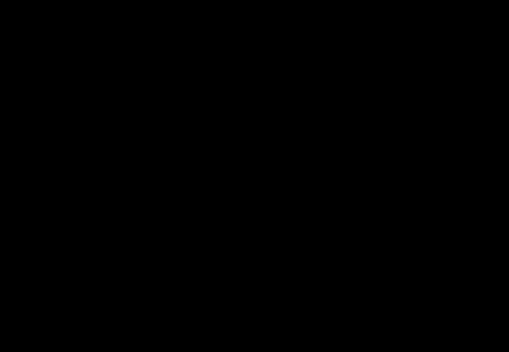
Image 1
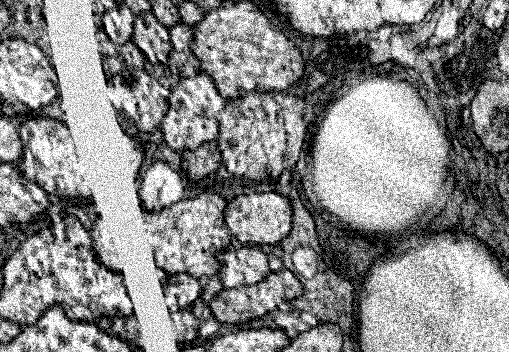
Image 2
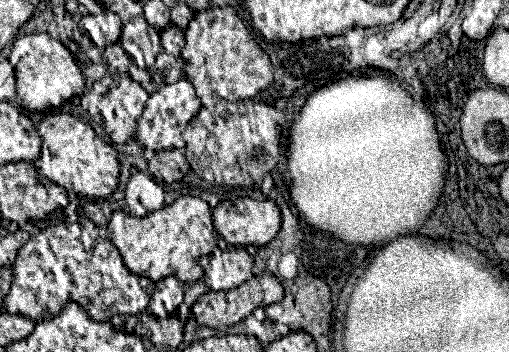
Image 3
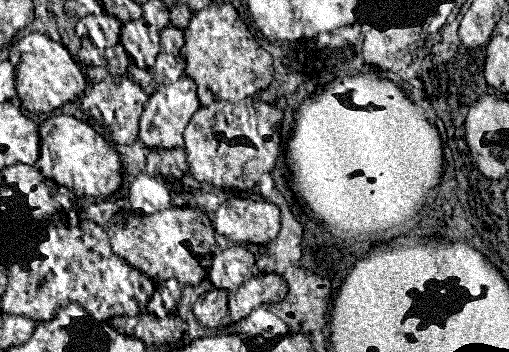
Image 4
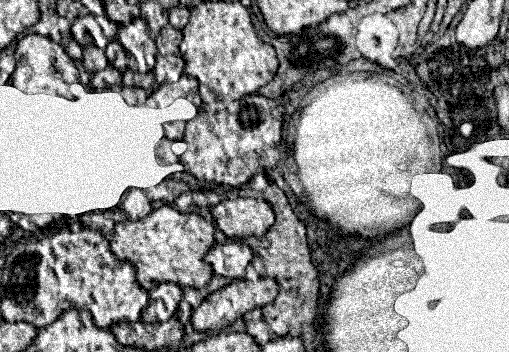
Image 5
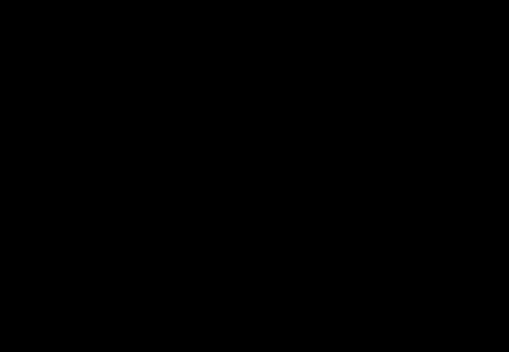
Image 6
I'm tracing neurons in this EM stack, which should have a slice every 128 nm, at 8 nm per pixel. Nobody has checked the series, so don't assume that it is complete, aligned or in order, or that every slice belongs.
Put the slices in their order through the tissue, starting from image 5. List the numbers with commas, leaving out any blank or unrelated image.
5, 4, 3, 2

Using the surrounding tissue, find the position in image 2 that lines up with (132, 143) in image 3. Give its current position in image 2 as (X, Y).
(160, 135)

